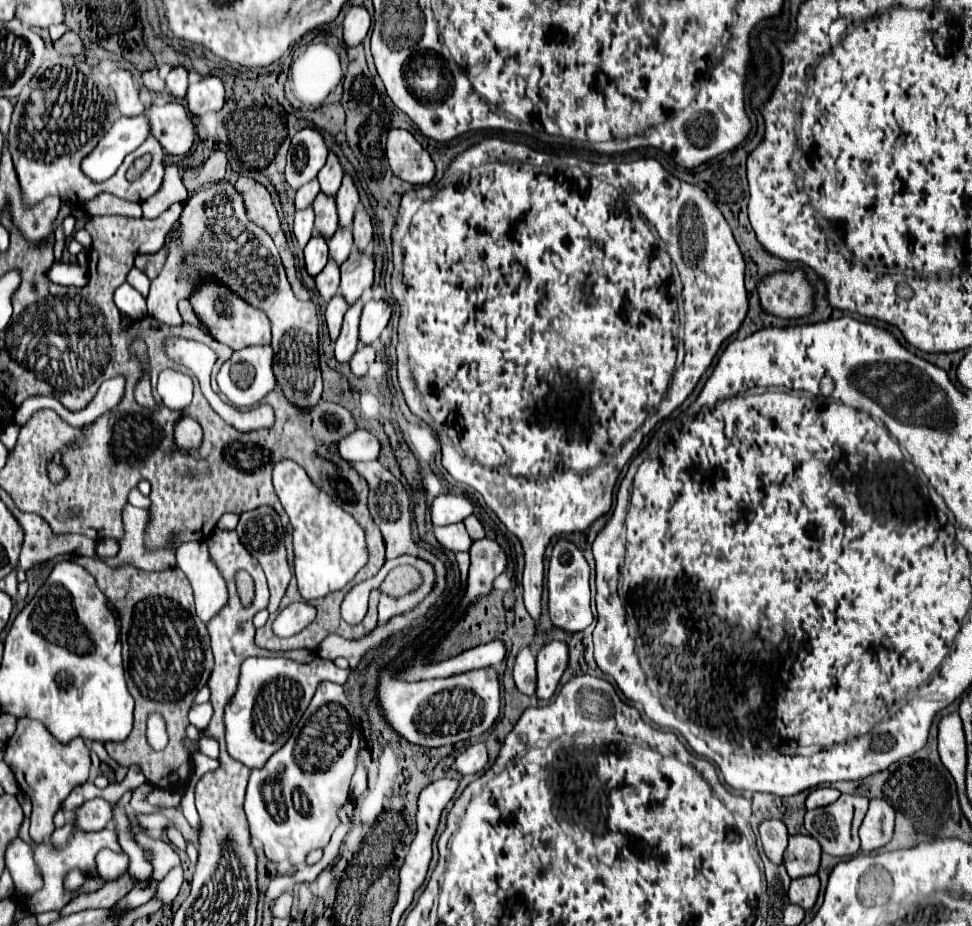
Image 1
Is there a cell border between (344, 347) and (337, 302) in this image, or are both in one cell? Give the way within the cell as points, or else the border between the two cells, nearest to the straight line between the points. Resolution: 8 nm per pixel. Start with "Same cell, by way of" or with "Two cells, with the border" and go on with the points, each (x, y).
Two cells, with the border (331, 344), (334, 344), (337, 341), (337, 338), (340, 336), (342, 323), (345, 314), (347, 313), (348, 307)

